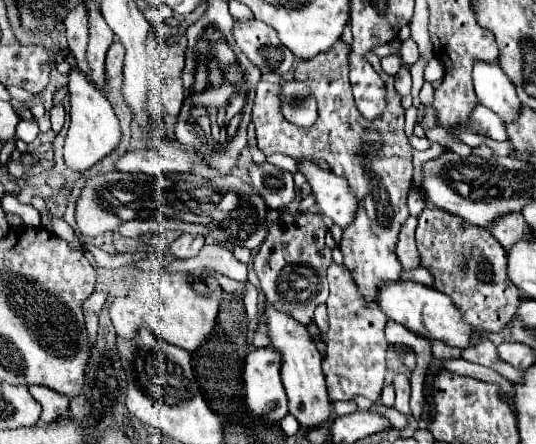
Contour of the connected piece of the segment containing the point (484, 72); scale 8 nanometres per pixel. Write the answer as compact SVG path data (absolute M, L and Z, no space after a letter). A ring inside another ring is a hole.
M477 60L473 66L475 94L481 104L493 110L503 122L509 122L519 112L519 98L507 74L495 62Z

